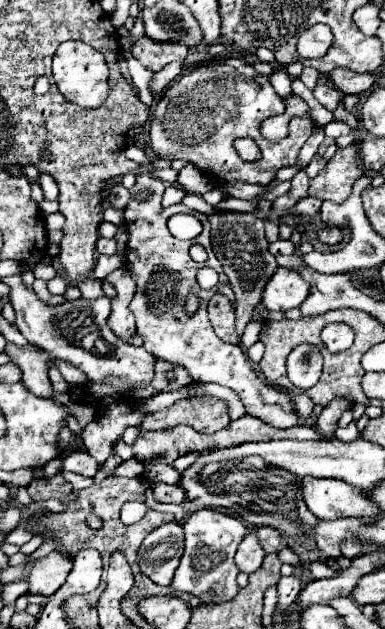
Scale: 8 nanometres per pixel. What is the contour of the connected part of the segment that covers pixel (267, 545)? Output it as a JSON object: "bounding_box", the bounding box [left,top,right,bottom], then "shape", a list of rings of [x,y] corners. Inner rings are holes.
{"bounding_box":[256,526,286,552],"shape":[[[266,526],[264,528],[256,528],[256,536],[258,536],[258,540],[260,540],[260,544],[262,544],[262,548],[266,552],[278,552],[286,544],[284,536],[278,534],[274,528],[266,528]]]}

